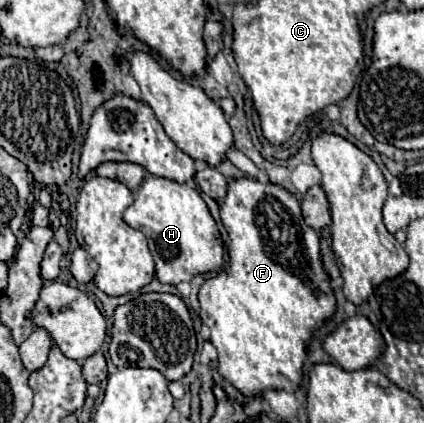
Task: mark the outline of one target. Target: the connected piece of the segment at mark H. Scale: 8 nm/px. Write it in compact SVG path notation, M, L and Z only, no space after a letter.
M146 177L138 189L134 203L124 211L124 221L144 231L156 263L156 277L160 283L178 285L190 281L194 275L218 271L224 265L224 243L220 231L200 197L198 189L186 183L176 183L164 177Z

